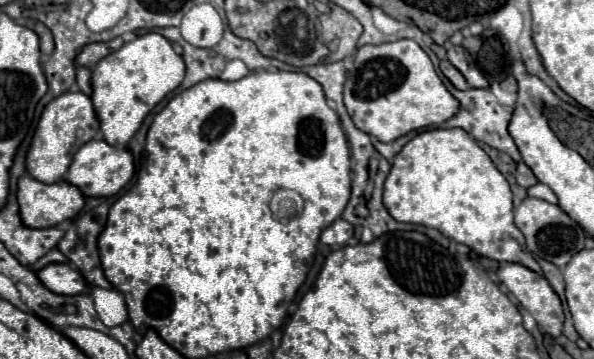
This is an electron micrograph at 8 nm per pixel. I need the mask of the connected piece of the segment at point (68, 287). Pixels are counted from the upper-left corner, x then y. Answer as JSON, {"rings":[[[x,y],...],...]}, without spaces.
{"rings":[[[48,264],[42,270],[38,270],[36,276],[48,290],[54,290],[56,294],[90,292],[88,282],[70,264]]]}

